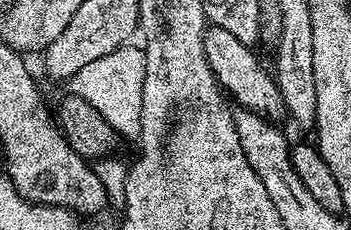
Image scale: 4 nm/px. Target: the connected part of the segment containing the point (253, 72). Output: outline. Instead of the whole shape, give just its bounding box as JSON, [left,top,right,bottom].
[205,25,285,122]

